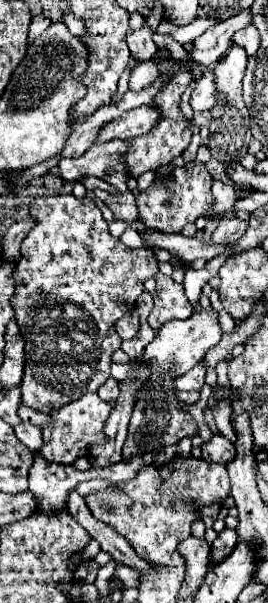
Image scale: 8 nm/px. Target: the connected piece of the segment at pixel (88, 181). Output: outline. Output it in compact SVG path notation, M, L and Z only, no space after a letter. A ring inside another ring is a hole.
M86 177L82 183L86 185L86 189L88 189L88 191L92 191L94 187L100 187L101 190L105 190L111 195L117 194L117 190L115 188L101 179L96 179L96 177Z

